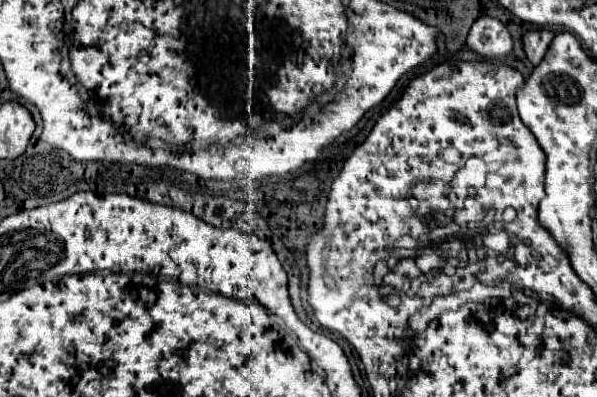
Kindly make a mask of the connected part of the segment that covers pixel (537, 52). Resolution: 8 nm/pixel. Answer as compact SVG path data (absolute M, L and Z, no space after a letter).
M540 29L540 31L528 31L524 35L524 51L526 51L526 57L530 59L532 65L540 65L550 43L554 39L554 33L550 29Z

